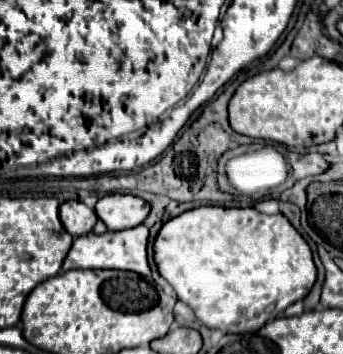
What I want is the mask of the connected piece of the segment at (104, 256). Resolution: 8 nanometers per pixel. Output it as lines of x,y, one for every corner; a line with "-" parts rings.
144,224
120,232
106,232
102,236
90,232
86,236
78,236
72,242
72,248
64,260
62,270
74,270
74,268
116,268
116,270
130,270
140,276
148,276
148,228

